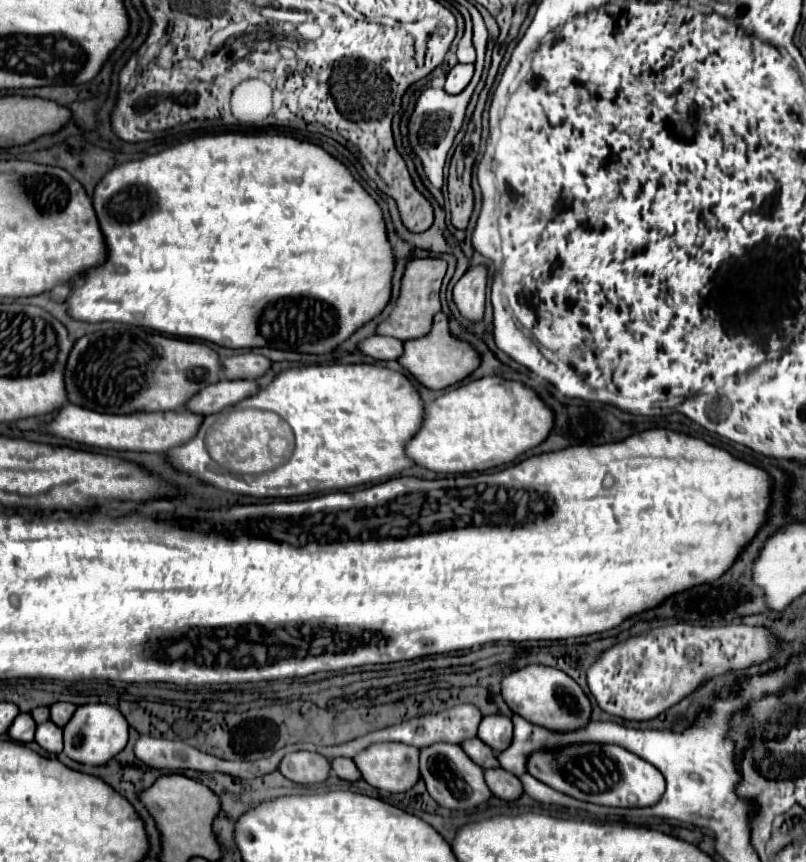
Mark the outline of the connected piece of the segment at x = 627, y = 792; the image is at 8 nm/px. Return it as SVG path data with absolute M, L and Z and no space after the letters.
M574 744L554 752L534 752L526 768L534 778L550 788L598 806L646 808L654 806L666 790L664 776L652 764L612 744Z

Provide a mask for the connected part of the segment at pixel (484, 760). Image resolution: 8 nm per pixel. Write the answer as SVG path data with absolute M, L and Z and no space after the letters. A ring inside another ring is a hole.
M474 738L474 740L468 740L466 744L462 744L464 752L484 770L488 768L498 768L498 758L496 758L496 752L490 750L490 746L486 746L482 740Z

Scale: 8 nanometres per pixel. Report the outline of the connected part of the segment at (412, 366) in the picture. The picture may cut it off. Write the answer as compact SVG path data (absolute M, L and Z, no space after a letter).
M438 312L438 316L434 316L434 328L430 330L430 334L404 342L404 354L400 356L400 364L408 368L414 378L418 378L424 386L432 390L442 390L470 376L480 366L480 356L472 344L452 336L448 316L444 312Z

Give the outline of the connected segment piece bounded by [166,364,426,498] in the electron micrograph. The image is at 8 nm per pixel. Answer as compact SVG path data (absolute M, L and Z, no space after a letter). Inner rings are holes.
M328 364L328 366L302 366L280 372L272 384L260 388L258 394L246 398L238 404L238 408L260 408L270 410L282 416L294 430L296 448L292 458L282 464L280 468L264 474L250 474L250 482L242 474L234 474L214 460L210 460L208 450L204 446L206 428L214 422L214 416L206 416L200 432L190 442L168 450L166 458L176 466L182 468L200 480L218 486L222 490L262 496L262 498L290 498L290 496L304 496L316 492L330 492L330 490L346 490L354 486L364 486L376 480L388 480L398 472L412 468L414 462L406 456L406 444L416 432L422 428L424 422L424 400L420 398L412 380L408 380L402 372L376 366L376 364Z

